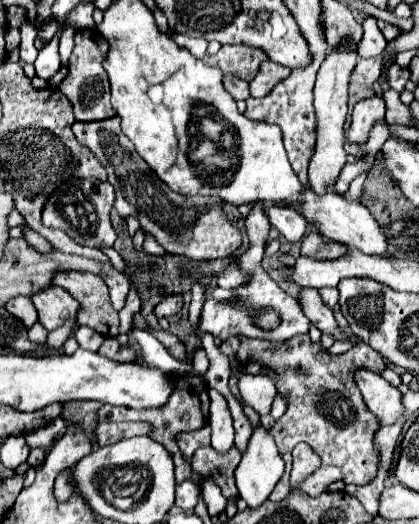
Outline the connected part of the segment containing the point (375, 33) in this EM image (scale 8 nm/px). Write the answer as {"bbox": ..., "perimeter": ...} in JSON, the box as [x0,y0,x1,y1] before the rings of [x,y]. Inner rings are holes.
{"bbox":[358,16,386,58],"perimeter":[[[368,16],[364,20],[364,38],[360,42],[360,48],[358,48],[358,56],[360,58],[370,58],[370,56],[380,56],[386,48],[386,38],[382,36],[380,28],[376,26],[376,18],[374,16]]]}

